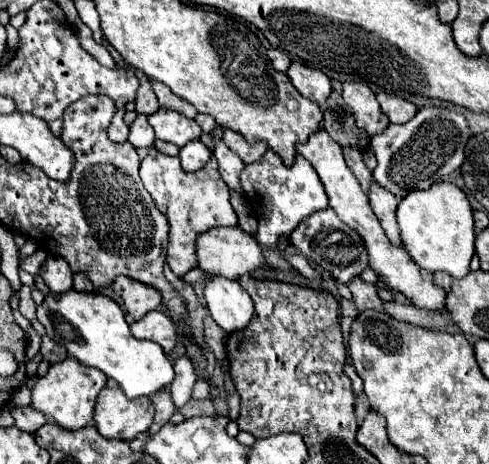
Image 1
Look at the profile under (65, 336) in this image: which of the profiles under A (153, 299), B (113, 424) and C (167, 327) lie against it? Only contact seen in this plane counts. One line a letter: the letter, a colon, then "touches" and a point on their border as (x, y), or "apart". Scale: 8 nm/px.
A: touches (124, 310)
B: touches (128, 397)
C: touches (146, 339)

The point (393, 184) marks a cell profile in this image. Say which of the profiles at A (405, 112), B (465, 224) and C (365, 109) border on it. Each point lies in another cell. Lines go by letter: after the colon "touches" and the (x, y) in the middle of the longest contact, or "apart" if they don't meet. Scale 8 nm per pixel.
A: touches (405, 122)
B: touches (423, 189)
C: touches (381, 132)

